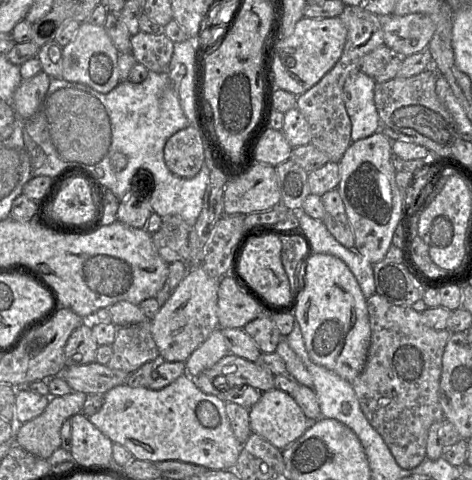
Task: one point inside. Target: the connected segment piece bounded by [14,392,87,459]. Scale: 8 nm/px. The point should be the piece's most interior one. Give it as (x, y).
(41, 436)

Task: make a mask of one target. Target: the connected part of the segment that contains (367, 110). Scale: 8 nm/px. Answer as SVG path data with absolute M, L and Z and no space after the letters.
M357 71L343 86L343 101L351 120L352 142L366 138L381 129L381 120L374 102L373 77Z

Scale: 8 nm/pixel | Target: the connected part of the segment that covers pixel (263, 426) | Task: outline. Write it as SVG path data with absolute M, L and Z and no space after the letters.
M273 388L262 393L260 400L249 409L250 429L280 451L286 449L307 430L306 416L288 393Z

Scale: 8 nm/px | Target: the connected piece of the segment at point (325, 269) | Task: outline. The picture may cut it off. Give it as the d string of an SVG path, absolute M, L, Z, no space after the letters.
M313 253L305 269L301 271L304 274L302 291L293 315L300 325L309 357L315 364L330 370L352 384L365 366L371 343L367 298L349 267L336 256Z

